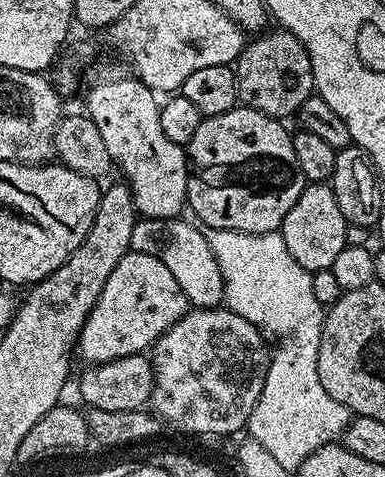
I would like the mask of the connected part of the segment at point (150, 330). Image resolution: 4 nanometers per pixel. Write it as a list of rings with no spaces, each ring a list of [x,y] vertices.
[[[132,251],[125,253],[123,259],[119,259],[115,271],[111,271],[91,315],[81,328],[81,335],[76,343],[79,357],[81,353],[82,359],[89,361],[85,363],[102,365],[104,361],[114,361],[136,353],[144,354],[184,313],[188,313],[190,308],[190,303],[183,295],[179,283],[175,283],[171,271],[167,271],[167,267],[159,263],[155,255],[143,255]]]

